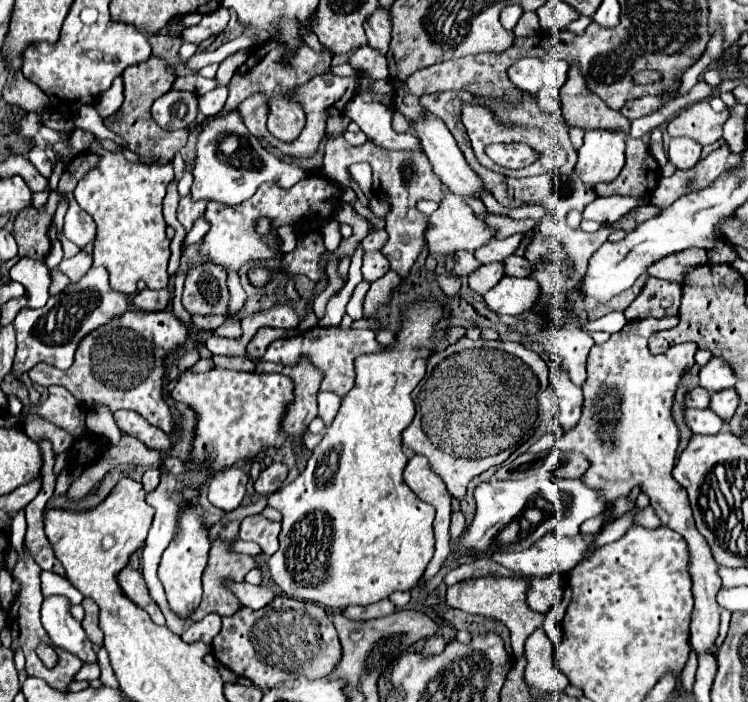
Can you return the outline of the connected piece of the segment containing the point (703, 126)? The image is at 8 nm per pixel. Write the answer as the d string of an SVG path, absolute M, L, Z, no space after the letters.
M699 101L667 123L669 137L691 137L701 145L713 145L721 139L721 125L727 121L729 111L715 113L709 101Z

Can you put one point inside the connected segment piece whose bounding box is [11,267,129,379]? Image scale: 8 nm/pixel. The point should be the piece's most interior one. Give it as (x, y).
(50, 334)

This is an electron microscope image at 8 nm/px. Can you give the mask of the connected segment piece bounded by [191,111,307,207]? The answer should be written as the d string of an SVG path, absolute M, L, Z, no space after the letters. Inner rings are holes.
M237 111L227 113L221 119L213 119L207 125L203 125L203 131L197 137L197 165L193 169L193 185L191 185L191 199L205 199L205 201L217 201L225 205L235 205L243 203L249 199L257 187L265 181L277 181L281 187L291 187L299 179L307 177L307 171L301 169L297 163L285 163L279 161L275 155L267 153L259 139L255 139L245 125L239 119ZM235 137L233 143L239 143L237 149L233 151L223 151L219 149L221 143L231 143L227 139Z

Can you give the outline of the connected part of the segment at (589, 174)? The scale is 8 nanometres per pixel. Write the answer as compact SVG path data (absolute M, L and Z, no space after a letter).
M587 131L575 165L575 171L579 173L579 179L585 183L585 187L611 183L623 169L623 151L625 143L621 141L621 133Z

